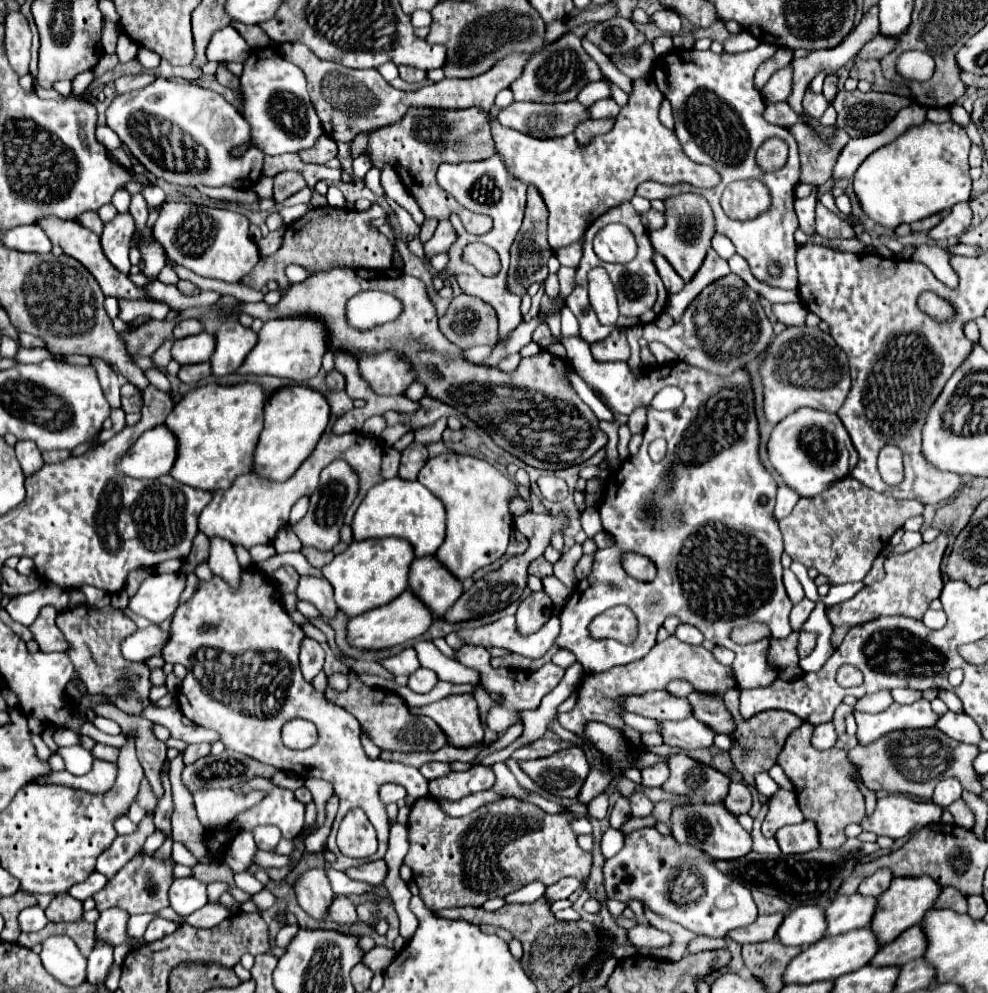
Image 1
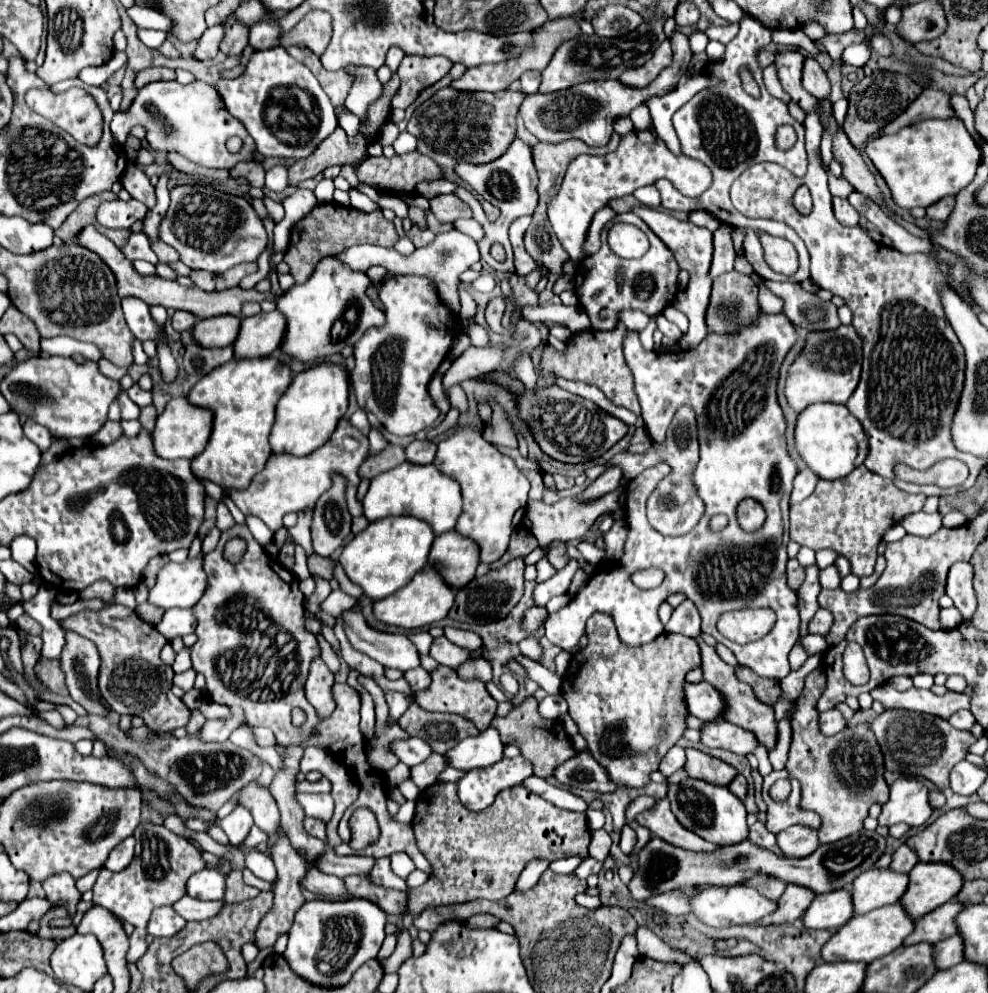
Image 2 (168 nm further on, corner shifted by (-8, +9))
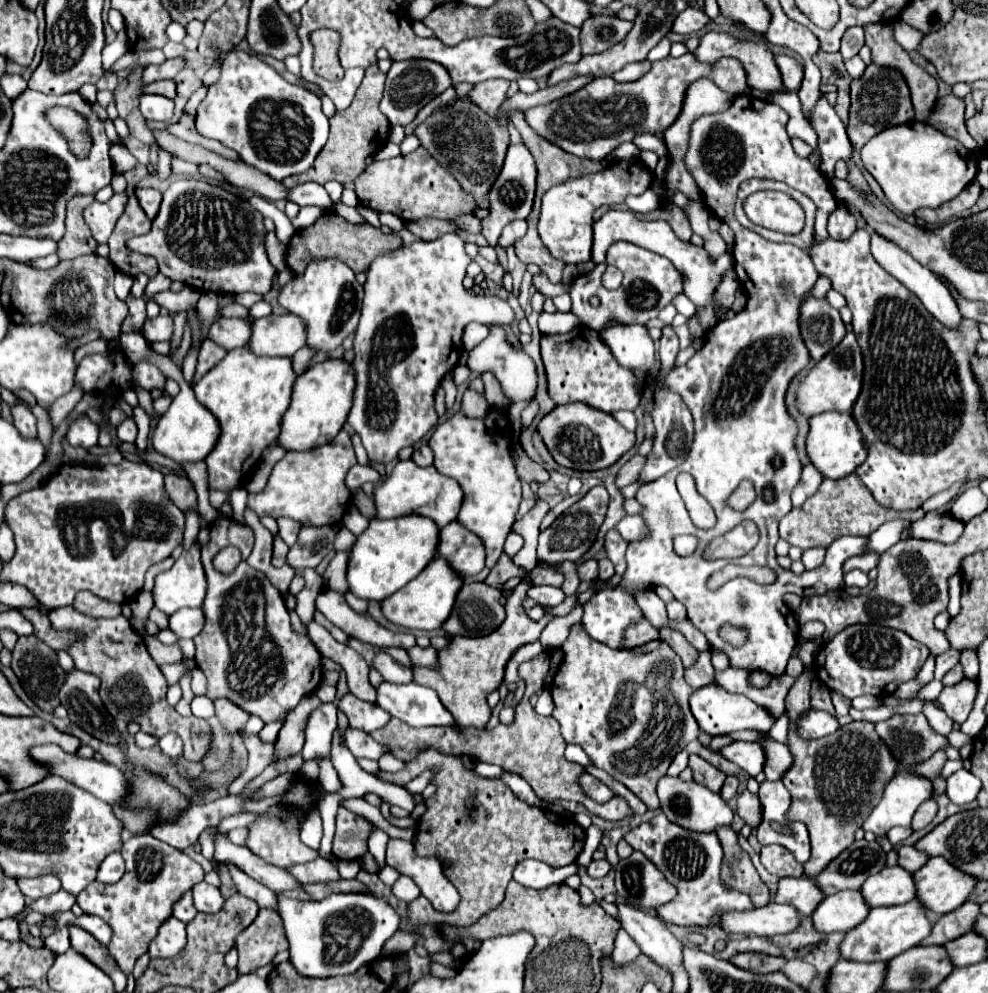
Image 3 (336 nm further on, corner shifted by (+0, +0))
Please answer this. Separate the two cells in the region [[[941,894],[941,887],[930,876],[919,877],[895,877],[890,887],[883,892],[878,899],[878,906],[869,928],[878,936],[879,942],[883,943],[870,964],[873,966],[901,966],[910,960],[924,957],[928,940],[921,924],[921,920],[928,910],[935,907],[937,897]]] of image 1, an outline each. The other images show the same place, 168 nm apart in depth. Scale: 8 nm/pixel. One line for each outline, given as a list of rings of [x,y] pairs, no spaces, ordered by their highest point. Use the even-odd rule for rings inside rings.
[[[930,876],[895,877],[890,887],[878,899],[878,906],[869,928],[878,936],[883,945],[893,942],[902,932],[921,923],[928,910],[935,907],[937,897],[941,894],[941,887]]]
[[[918,923],[902,932],[893,942],[883,945],[870,964],[879,967],[901,966],[910,960],[924,957],[927,945],[926,933],[922,924]]]

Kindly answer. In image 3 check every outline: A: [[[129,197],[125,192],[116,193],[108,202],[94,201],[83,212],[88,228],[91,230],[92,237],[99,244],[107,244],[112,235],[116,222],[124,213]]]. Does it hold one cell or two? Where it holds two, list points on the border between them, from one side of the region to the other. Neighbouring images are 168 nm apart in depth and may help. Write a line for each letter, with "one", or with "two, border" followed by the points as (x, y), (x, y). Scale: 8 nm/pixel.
A: one

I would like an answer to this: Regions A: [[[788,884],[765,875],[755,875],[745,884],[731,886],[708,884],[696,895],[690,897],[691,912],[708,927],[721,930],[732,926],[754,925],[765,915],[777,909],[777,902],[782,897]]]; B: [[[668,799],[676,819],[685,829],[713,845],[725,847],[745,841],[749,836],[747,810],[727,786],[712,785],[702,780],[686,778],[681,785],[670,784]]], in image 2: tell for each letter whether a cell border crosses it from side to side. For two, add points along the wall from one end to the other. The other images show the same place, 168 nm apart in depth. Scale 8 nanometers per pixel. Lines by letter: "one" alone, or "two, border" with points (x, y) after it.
A: two, border (745, 883), (755, 888), (763, 896), (776, 902)
B: one

